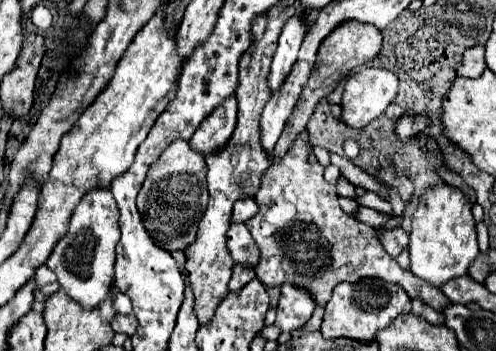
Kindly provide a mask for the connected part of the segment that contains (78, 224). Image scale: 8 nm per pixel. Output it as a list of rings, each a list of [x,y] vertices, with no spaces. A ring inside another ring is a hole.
[[[92,189],[76,205],[70,217],[66,235],[54,245],[46,267],[56,273],[60,287],[80,305],[96,307],[112,291],[112,265],[116,259],[114,247],[120,239],[118,227],[118,207],[110,189]]]

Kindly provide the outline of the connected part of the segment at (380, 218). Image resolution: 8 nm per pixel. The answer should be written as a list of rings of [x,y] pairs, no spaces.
[[[360,206],[358,213],[354,217],[371,227],[380,227],[390,218],[387,214],[363,206]]]

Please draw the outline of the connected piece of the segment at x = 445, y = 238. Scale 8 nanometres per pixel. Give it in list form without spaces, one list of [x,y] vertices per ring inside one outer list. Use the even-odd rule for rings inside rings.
[[[436,185],[428,189],[418,203],[412,219],[410,233],[410,271],[440,287],[452,277],[462,277],[468,273],[468,265],[478,255],[476,241],[476,221],[472,217],[472,203],[464,191],[452,185]]]

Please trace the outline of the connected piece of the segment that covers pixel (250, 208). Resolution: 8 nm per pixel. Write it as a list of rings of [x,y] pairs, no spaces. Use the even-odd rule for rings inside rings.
[[[252,197],[240,199],[240,201],[236,201],[236,205],[234,205],[232,221],[234,221],[234,223],[244,223],[244,221],[248,221],[250,217],[256,215],[256,209],[258,209],[258,205],[256,205],[256,201],[254,201]]]

